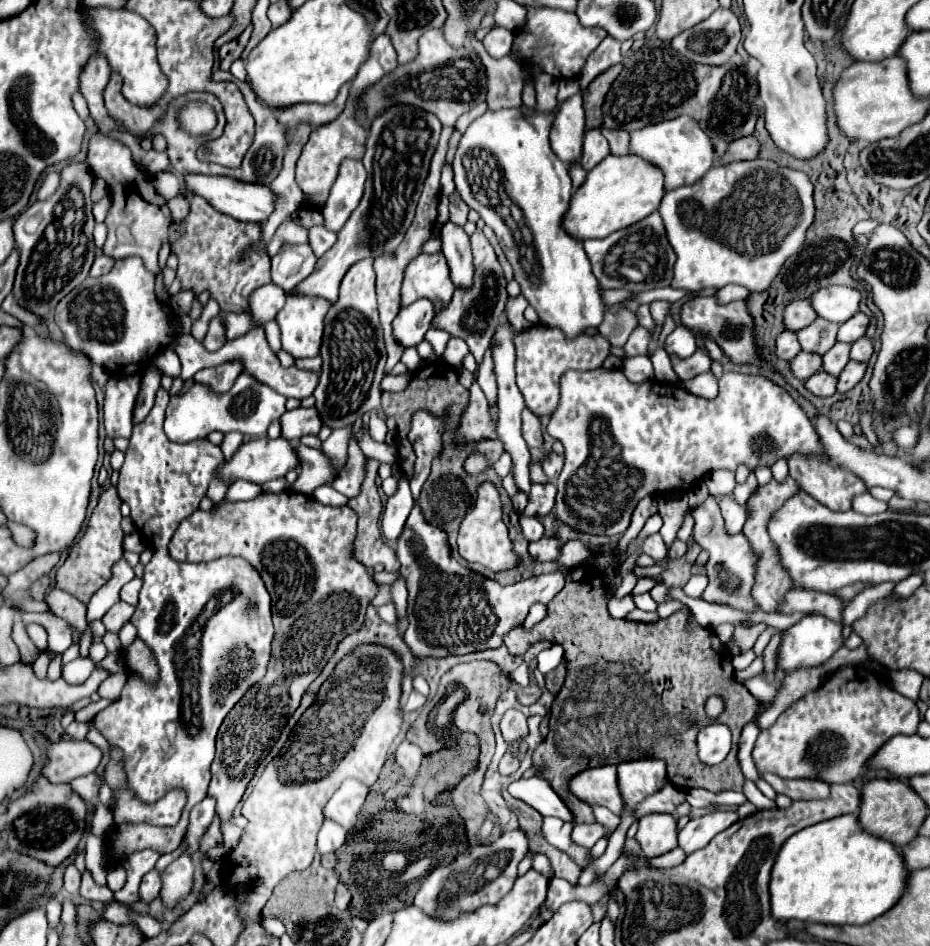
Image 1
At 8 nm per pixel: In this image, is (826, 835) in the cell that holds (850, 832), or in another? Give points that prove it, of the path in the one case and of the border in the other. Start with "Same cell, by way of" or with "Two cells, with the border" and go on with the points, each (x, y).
Same cell, by way of (838, 834)

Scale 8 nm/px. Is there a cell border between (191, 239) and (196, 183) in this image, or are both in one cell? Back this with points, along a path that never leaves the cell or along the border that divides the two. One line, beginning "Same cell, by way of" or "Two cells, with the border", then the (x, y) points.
Two cells, with the border (190, 195), (201, 197), (201, 199), (208, 202), (209, 207), (240, 222), (261, 223)

